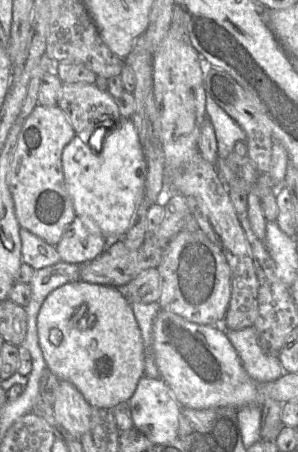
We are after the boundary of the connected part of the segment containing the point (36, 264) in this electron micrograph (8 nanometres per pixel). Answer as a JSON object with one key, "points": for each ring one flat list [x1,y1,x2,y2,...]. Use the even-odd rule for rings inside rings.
{"points":[[20,227,22,262,39,270,55,265,61,261,56,246,50,245,41,238]]}

